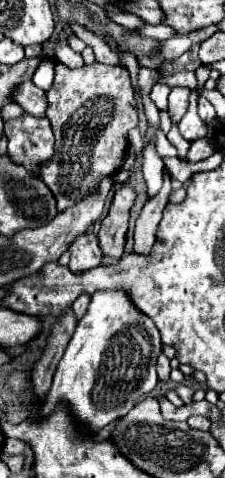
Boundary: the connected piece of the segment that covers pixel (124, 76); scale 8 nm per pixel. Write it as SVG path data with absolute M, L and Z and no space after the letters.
M57 62L55 64L55 80L51 88L47 90L47 118L51 120L53 132L55 132L55 154L49 164L41 168L43 182L49 186L57 200L59 212L73 206L83 198L83 194L99 182L99 178L115 174L121 168L123 150L127 148L127 132L137 126L137 102L133 98L133 86L129 72L121 66L107 66L107 64L91 64L77 70L71 70L69 66Z

